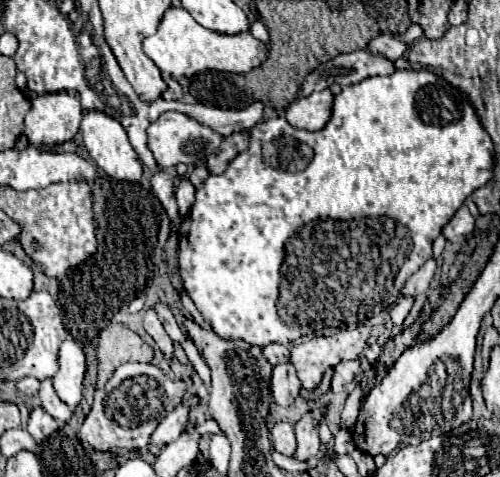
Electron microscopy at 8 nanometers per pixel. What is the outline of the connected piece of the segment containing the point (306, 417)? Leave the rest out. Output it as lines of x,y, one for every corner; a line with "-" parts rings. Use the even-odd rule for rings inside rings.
321,403
321,407
303,413
303,417
295,423
295,435
297,435
295,459
307,461
319,453
321,439
319,439
317,427
325,421
327,407
329,407
329,403

